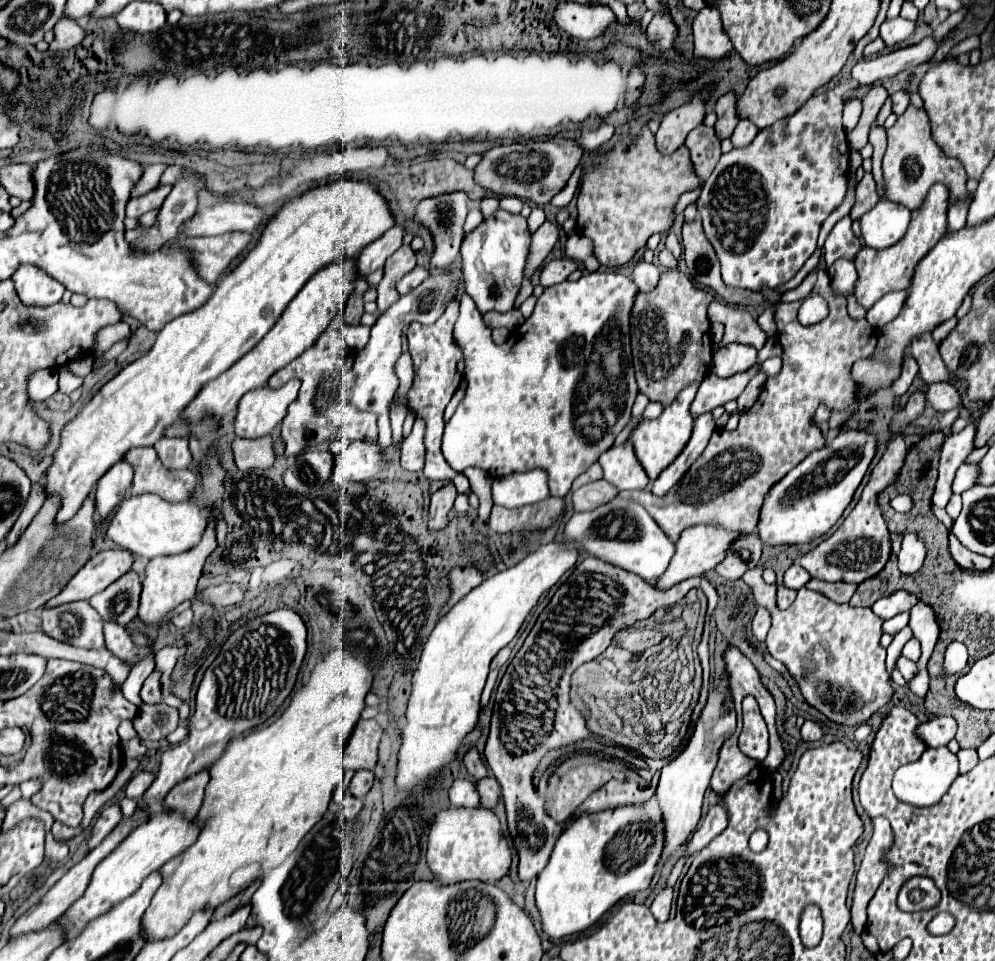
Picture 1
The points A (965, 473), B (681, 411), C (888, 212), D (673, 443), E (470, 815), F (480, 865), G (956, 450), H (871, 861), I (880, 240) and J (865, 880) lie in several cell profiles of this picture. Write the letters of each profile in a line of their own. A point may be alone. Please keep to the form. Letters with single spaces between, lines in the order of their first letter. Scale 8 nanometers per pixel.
A
B D
C I
E F
G
H J

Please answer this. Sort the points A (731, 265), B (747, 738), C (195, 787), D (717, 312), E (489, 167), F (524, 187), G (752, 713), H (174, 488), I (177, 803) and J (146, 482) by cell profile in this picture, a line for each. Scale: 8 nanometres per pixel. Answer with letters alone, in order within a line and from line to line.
A
B G
C I
D
E F
H J

